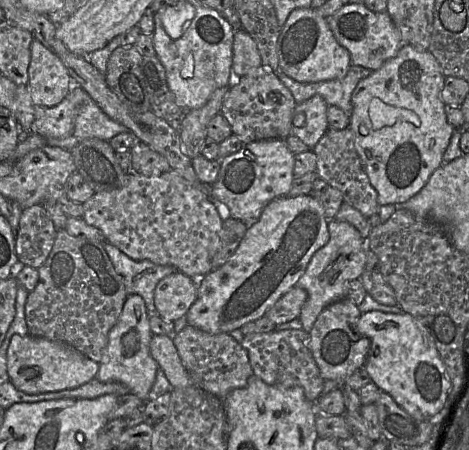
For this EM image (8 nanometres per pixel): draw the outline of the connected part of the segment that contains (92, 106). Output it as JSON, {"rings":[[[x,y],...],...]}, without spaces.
{"rings":[[[76,85],[56,106],[46,108],[34,105],[34,108],[35,119],[30,131],[43,136],[46,139],[46,145],[51,147],[60,147],[71,151],[77,144],[87,138],[109,141],[114,136],[129,131],[125,126],[108,117],[87,92]]]}

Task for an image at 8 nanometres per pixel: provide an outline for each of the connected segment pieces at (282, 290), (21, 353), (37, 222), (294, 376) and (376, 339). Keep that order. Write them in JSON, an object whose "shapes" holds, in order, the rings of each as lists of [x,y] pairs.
{"shapes":[[[[311,195],[280,197],[268,203],[259,219],[247,228],[234,255],[197,283],[197,298],[186,314],[188,326],[211,334],[230,333],[262,318],[284,294],[297,285],[314,253],[329,241],[328,220],[322,204]]],[[[15,334],[7,350],[7,371],[10,382],[26,394],[40,394],[73,389],[96,377],[99,363],[72,346],[43,337]]],[[[33,205],[22,210],[15,236],[18,266],[38,269],[47,260],[57,229],[44,205]]],[[[289,329],[248,334],[241,345],[248,353],[254,375],[277,387],[300,386],[304,389],[306,398],[315,403],[321,396],[325,381],[310,351],[309,342],[309,332],[303,329]]],[[[373,310],[361,313],[357,331],[370,340],[371,346],[364,366],[372,382],[381,391],[388,393],[402,409],[420,421],[430,420],[445,408],[451,382],[433,338],[416,318],[406,312],[396,314]]]]}

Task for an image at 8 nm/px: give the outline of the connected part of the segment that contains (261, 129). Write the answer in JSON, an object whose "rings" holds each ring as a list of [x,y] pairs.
{"rings":[[[263,66],[251,69],[228,86],[220,114],[228,121],[232,134],[246,145],[251,142],[285,139],[291,135],[292,117],[297,105],[290,90],[276,73]]]}

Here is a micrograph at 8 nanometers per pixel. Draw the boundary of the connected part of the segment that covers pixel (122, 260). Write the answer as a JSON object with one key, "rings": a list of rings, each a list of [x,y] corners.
{"rings":[[[108,242],[103,246],[116,272],[123,280],[127,295],[141,296],[148,315],[158,315],[154,303],[154,290],[160,280],[178,270],[172,266],[157,265],[148,260],[133,260]]]}

